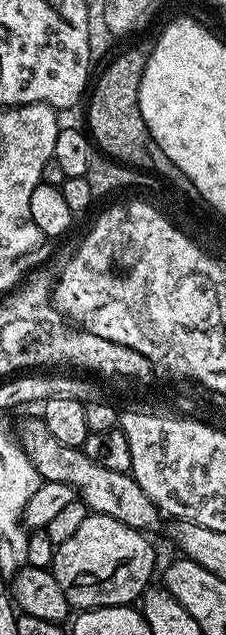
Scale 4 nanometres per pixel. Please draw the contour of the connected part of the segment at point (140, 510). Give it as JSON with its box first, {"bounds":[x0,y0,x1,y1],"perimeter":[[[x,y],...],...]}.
{"bounds":[16,418,160,530],"perimeter":[[[41,418],[26,420],[16,428],[16,439],[28,454],[32,466],[42,475],[45,482],[64,482],[64,486],[72,486],[76,490],[77,499],[86,505],[91,513],[99,516],[111,516],[124,526],[132,526],[139,530],[151,530],[158,524],[160,513],[158,507],[140,490],[129,472],[104,470],[104,466],[96,466],[92,458],[82,453],[81,448],[64,446],[48,431]]]}

